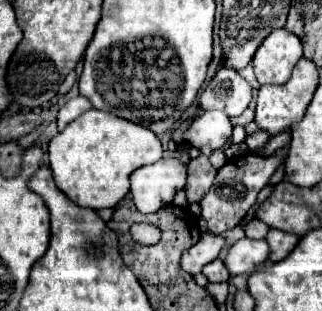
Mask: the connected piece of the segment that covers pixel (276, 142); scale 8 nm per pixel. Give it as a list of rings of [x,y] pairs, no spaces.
[[[288,131],[282,132],[276,136],[273,136],[263,148],[259,149],[255,153],[262,156],[270,156],[276,150],[288,145],[290,140],[291,140],[290,133]]]

